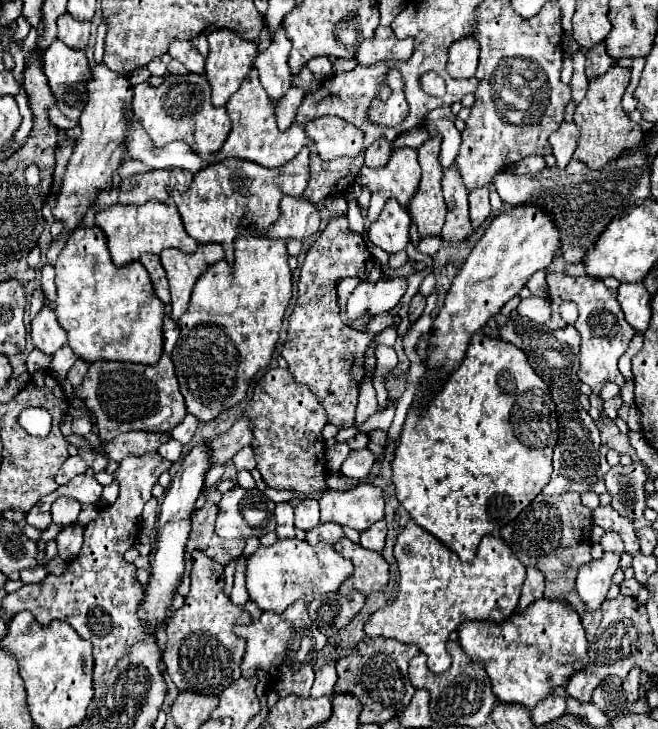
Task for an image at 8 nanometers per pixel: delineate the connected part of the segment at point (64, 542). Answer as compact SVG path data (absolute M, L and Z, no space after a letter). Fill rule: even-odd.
M70 526L70 528L64 528L60 534L58 534L58 552L60 552L60 558L70 562L82 548L82 526Z

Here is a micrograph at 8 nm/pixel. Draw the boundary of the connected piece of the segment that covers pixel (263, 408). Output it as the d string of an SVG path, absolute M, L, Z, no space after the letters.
M266 370L256 382L252 400L248 402L244 414L252 420L252 446L256 450L258 470L268 486L298 490L300 496L310 496L310 492L328 488L324 438L320 434L328 422L326 412L308 388L294 384L294 378L290 378L288 370Z

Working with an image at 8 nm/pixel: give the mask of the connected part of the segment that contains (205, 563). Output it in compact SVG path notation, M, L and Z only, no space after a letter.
M202 550L192 552L192 572L190 572L190 592L184 600L184 606L178 610L172 610L168 622L166 622L166 648L162 652L162 660L166 654L174 654L180 658L178 666L166 666L168 676L178 686L178 690L198 692L198 694L220 694L224 688L228 688L234 680L240 676L240 664L242 656L246 652L246 640L234 634L234 624L246 624L250 622L250 612L246 612L242 606L236 606L230 596L224 592L224 566L212 558L208 558Z

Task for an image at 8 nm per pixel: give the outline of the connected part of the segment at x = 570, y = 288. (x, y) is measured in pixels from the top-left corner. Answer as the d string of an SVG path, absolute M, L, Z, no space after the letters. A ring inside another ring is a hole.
M548 272L546 274L546 282L548 282L548 296L550 296L550 310L552 316L546 322L546 326L550 330L558 330L564 328L566 322L560 318L558 306L564 300L572 300L578 304L580 316L574 324L574 328L580 332L582 336L582 352L580 352L580 380L584 384L588 384L592 388L594 394L600 394L604 384L614 382L620 388L624 386L624 378L618 370L618 360L620 356L626 352L632 336L634 336L634 328L630 328L630 324L626 324L622 308L616 300L616 292L608 290L602 280L598 278L588 278L588 276L570 276L566 272Z

